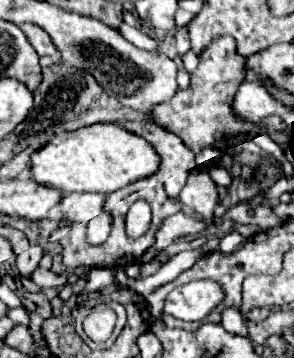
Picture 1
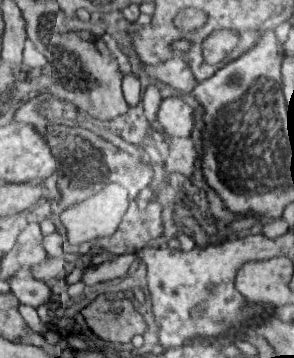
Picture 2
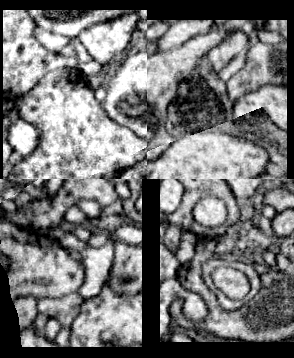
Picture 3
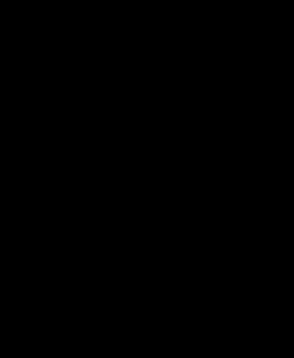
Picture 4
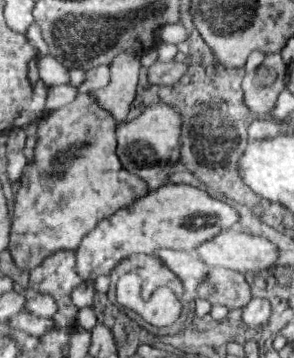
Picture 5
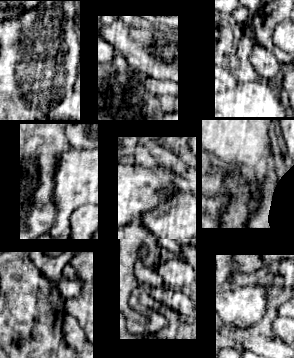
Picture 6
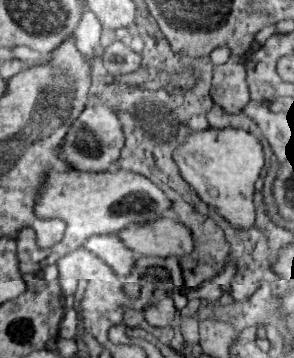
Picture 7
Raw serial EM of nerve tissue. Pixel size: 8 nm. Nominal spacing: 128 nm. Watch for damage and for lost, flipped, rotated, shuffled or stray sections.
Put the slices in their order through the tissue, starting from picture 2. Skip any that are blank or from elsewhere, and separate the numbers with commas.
2, 1, 3, 5, 7, 6

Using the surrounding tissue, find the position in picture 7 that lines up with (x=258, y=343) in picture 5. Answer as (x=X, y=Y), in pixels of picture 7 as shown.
(x=235, y=334)

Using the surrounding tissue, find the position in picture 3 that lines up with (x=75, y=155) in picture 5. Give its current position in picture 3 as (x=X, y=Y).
(x=59, y=117)

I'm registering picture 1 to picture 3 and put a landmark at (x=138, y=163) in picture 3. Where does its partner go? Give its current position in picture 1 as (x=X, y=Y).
(x=190, y=145)

